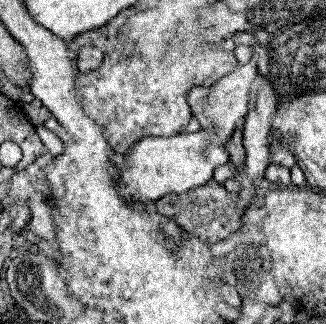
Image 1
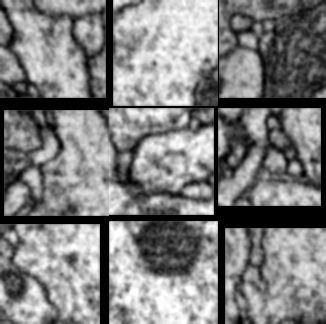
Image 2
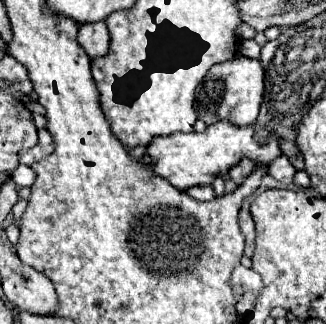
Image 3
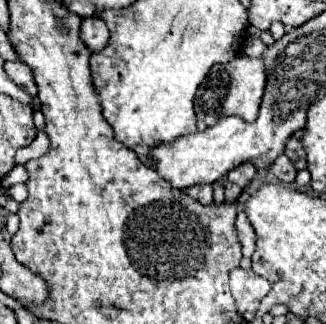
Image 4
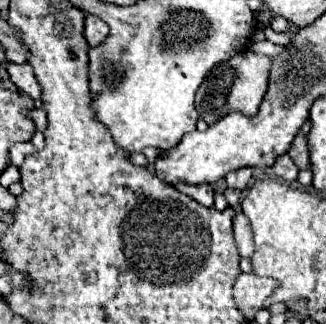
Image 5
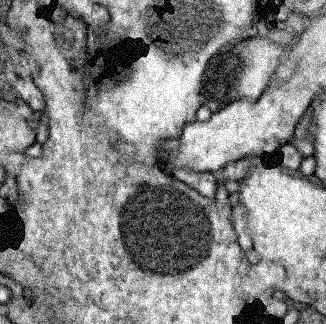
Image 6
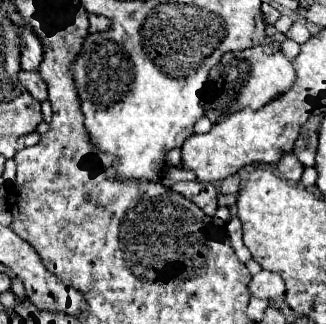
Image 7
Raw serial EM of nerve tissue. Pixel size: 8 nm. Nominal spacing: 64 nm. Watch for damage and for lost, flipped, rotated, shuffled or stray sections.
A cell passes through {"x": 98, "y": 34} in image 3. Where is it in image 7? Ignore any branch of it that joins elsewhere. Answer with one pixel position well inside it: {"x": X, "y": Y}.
{"x": 99, "y": 23}

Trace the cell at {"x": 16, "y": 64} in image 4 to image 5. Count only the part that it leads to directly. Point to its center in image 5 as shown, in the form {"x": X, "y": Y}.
{"x": 23, "y": 76}

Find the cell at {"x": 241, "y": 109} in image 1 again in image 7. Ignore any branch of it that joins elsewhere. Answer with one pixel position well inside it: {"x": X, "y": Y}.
{"x": 250, "y": 79}

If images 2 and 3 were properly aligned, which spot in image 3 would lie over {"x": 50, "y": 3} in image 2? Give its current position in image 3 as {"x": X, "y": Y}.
{"x": 53, "y": 14}

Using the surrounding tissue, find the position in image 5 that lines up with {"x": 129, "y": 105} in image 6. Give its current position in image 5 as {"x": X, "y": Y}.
{"x": 128, "y": 116}

